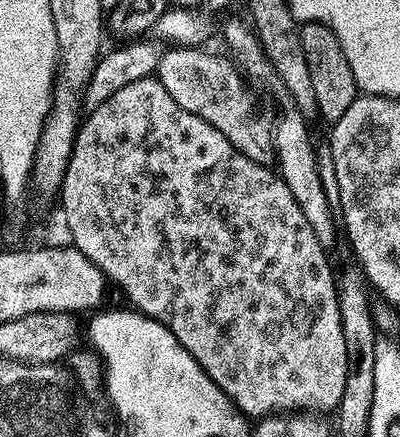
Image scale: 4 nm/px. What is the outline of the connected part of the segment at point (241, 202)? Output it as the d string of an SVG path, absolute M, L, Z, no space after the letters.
M149 77L123 86L122 89L119 89L108 100L103 101L98 109L92 111L81 122L76 132L76 140L72 146L72 156L69 157L66 165L64 179L60 182L58 205L59 203L61 207L59 207L59 210L64 216L64 226L67 234L70 236L71 246L77 247L111 282L113 279L124 290L125 297L132 302L129 304L135 310L142 315L148 315L154 321L158 321L166 329L170 329L170 333L174 333L174 337L182 345L182 349L186 349L186 353L190 353L190 357L194 357L194 361L198 361L198 365L208 374L210 381L214 381L214 385L218 385L218 389L222 389L222 393L229 395L233 403L244 412L245 416L268 417L273 413L292 413L297 409L317 412L326 410L328 413L335 412L337 405L342 401L342 389L346 389L346 365L348 364L348 358L346 357L346 337L342 337L342 317L339 315L340 306L336 296L334 267L328 264L329 252L318 241L318 237L314 237L314 229L310 229L310 221L306 221L306 213L302 213L300 203L294 201L294 193L290 193L286 181L282 181L279 174L271 166L255 163L253 159L246 157L234 145L230 145L230 141L226 141L226 137L222 137L222 133L218 133L218 129L214 129L214 125L202 121L202 117L198 117L194 113L186 113L186 109L182 109L182 105L178 105L178 101L174 101L174 97L170 97L170 93L166 93L166 89L162 86L159 79Z

